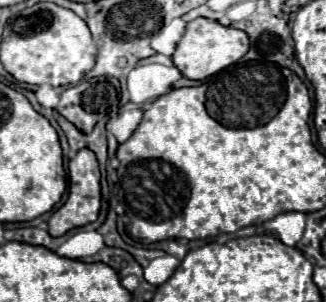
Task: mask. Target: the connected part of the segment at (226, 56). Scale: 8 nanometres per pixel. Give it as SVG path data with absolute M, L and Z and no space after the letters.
M195 18L187 24L187 30L177 44L177 50L173 52L173 64L183 72L183 76L191 80L205 80L213 76L215 72L221 72L223 68L239 62L249 50L249 36L243 30L237 30L233 26L223 26L217 20L209 18Z

